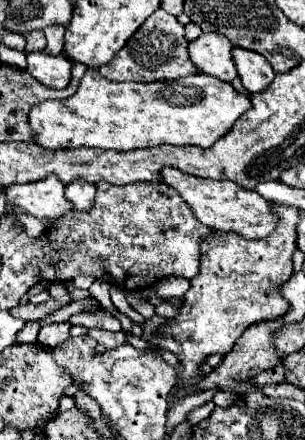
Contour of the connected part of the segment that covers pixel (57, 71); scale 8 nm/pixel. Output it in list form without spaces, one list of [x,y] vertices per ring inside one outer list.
[[[30,52],[28,58],[28,72],[44,86],[48,88],[66,88],[70,84],[70,68],[72,64],[60,54],[60,56],[48,56],[42,52]]]

